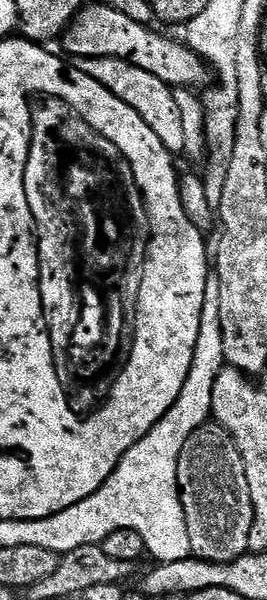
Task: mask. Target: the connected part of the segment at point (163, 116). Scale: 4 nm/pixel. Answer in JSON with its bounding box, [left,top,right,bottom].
[74,58,186,156]

